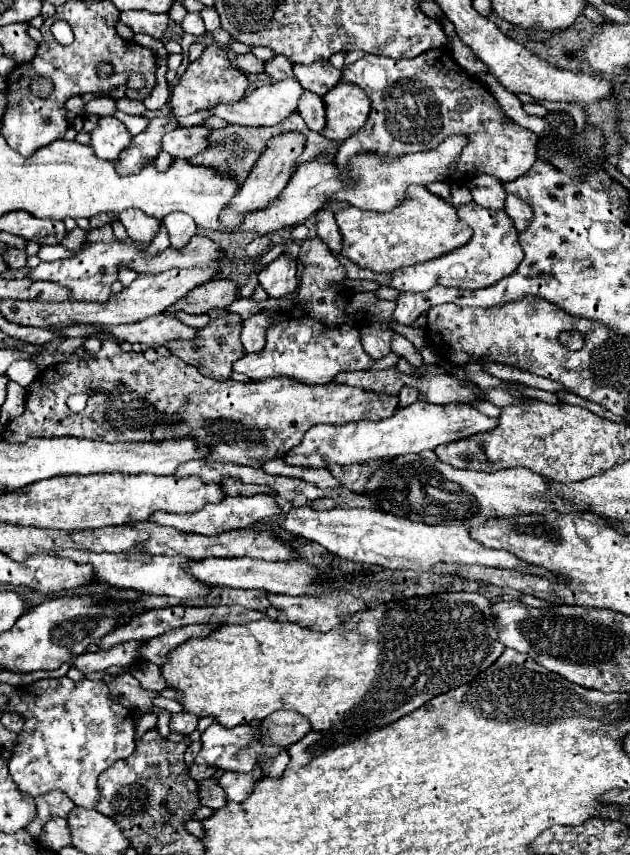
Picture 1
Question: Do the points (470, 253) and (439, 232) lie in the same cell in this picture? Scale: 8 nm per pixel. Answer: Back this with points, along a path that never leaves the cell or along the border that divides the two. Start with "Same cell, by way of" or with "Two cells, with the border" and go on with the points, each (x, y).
Two cells, with the border (399, 269), (440, 258), (469, 243), (469, 240), (473, 237), (472, 228), (459, 218), (457, 209)

